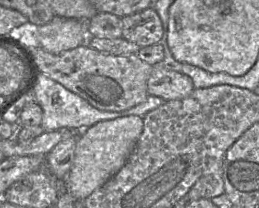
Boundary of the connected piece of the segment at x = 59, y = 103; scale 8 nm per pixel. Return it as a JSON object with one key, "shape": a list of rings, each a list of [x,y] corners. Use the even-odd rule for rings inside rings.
{"shape":[[[39,72],[37,82],[30,96],[39,104],[43,111],[42,127],[45,132],[59,130],[82,131],[100,121],[111,120],[118,117],[135,115],[143,118],[148,112],[158,108],[165,101],[157,96],[149,95],[144,103],[141,103],[128,110],[110,112],[102,111],[92,106],[88,101],[65,88],[62,84],[56,82],[44,73]]]}

